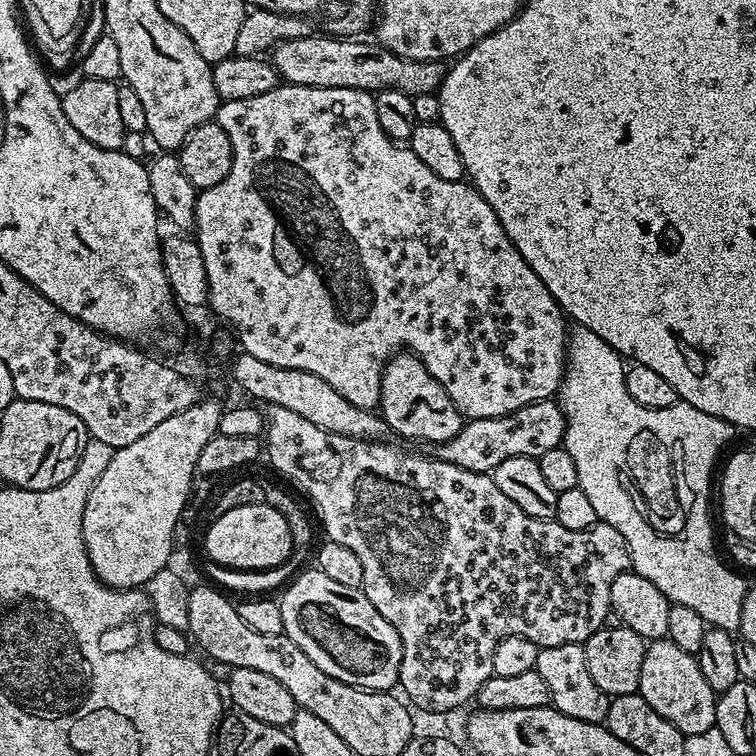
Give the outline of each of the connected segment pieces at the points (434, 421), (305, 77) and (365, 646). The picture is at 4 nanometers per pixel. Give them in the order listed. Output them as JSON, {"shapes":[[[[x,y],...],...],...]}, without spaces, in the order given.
{"shapes":[[[[401,350],[384,366],[380,379],[379,415],[383,416],[385,425],[402,436],[416,440],[430,440],[441,444],[454,434],[458,434],[462,423],[460,412],[454,406],[450,394],[430,374],[430,370],[421,362],[419,356],[407,350]]],[[[313,34],[297,40],[283,40],[271,49],[270,59],[276,68],[277,77],[285,84],[301,84],[315,88],[353,88],[373,94],[384,88],[397,88],[410,97],[439,89],[446,71],[441,61],[402,58],[389,48],[383,48],[378,42],[367,44],[360,39],[364,38]]],[[[319,570],[311,571],[302,573],[279,597],[284,635],[298,645],[318,670],[326,670],[338,682],[367,688],[369,692],[395,689],[404,655],[394,626],[374,610],[363,587],[342,586],[342,582],[326,578]]]]}

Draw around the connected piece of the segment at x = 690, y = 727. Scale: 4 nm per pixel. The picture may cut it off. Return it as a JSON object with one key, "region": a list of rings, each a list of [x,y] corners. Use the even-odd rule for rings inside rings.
{"region":[[[653,640],[645,647],[638,694],[650,702],[650,706],[658,710],[666,722],[678,726],[684,737],[703,733],[716,726],[717,692],[710,682],[706,682],[699,659],[693,653],[682,650],[682,646],[672,640]]]}

